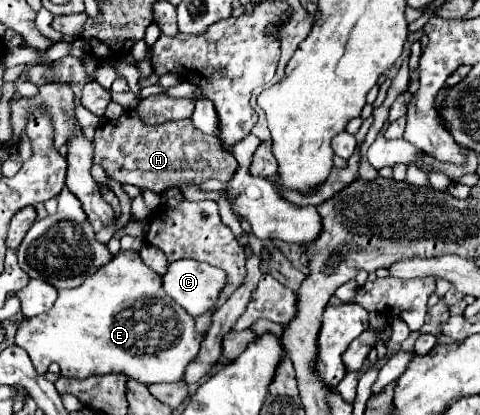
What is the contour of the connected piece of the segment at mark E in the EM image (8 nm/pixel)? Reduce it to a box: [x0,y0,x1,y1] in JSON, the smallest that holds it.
[16,250,204,384]

